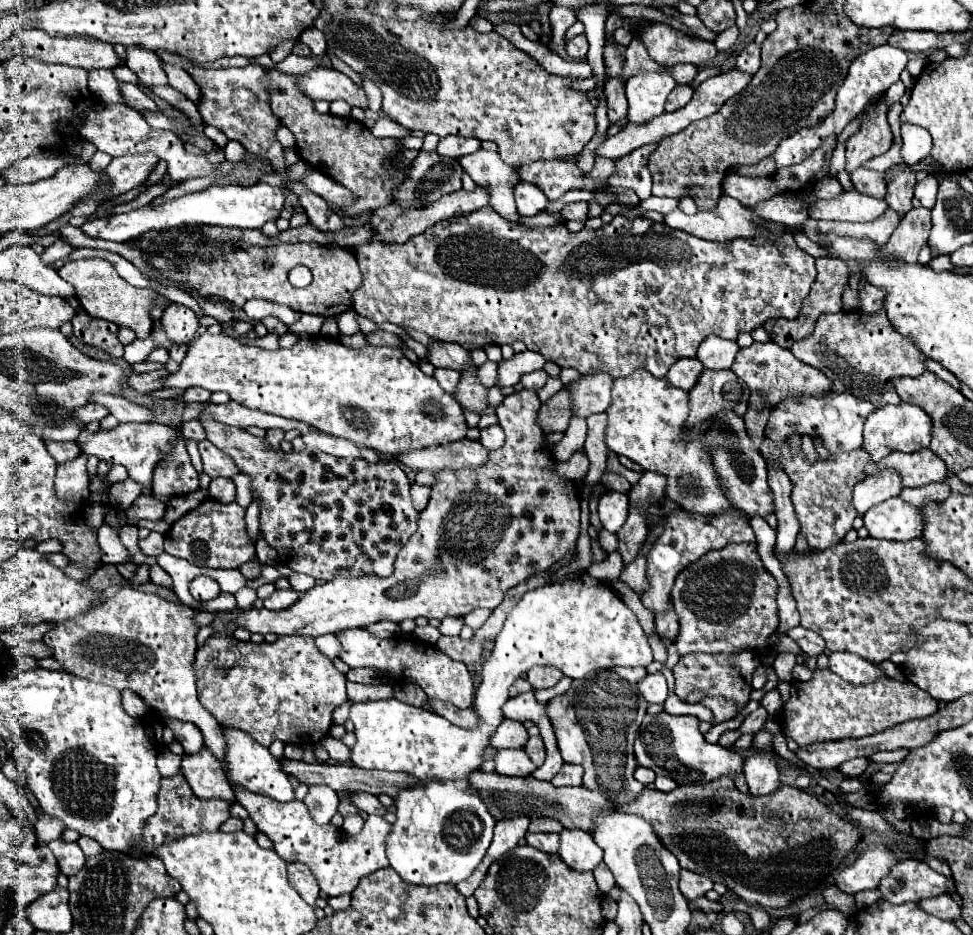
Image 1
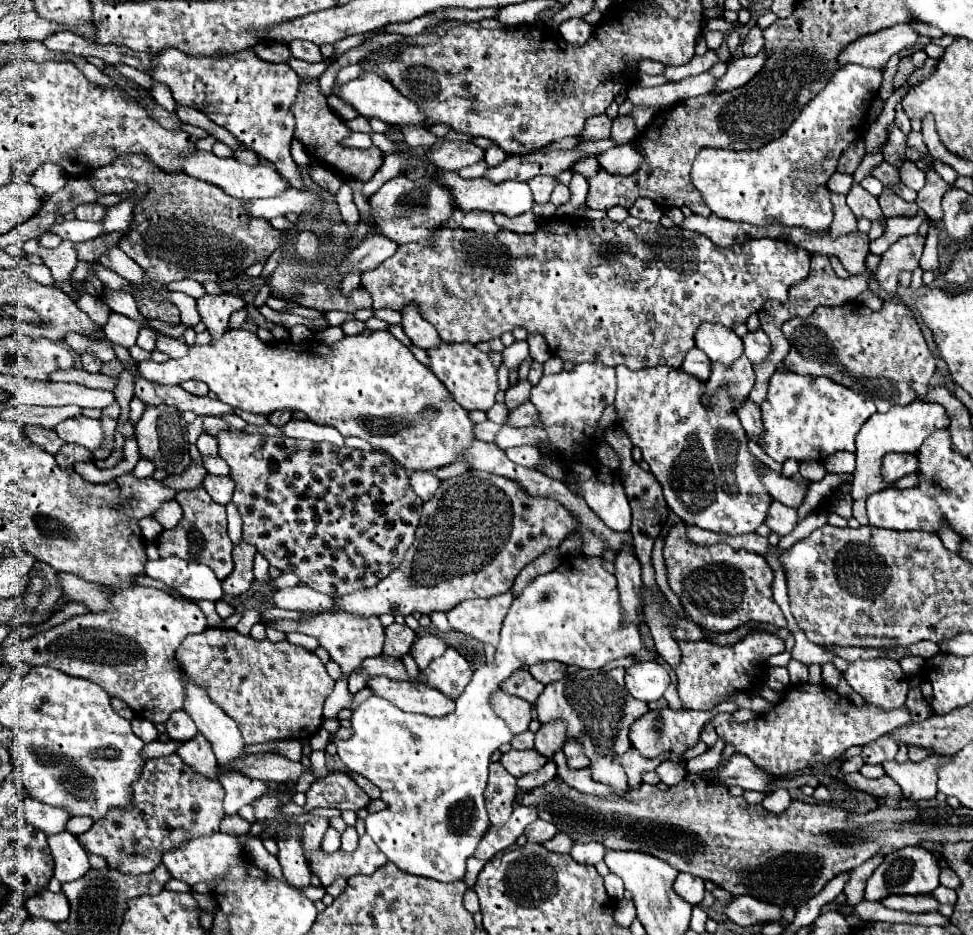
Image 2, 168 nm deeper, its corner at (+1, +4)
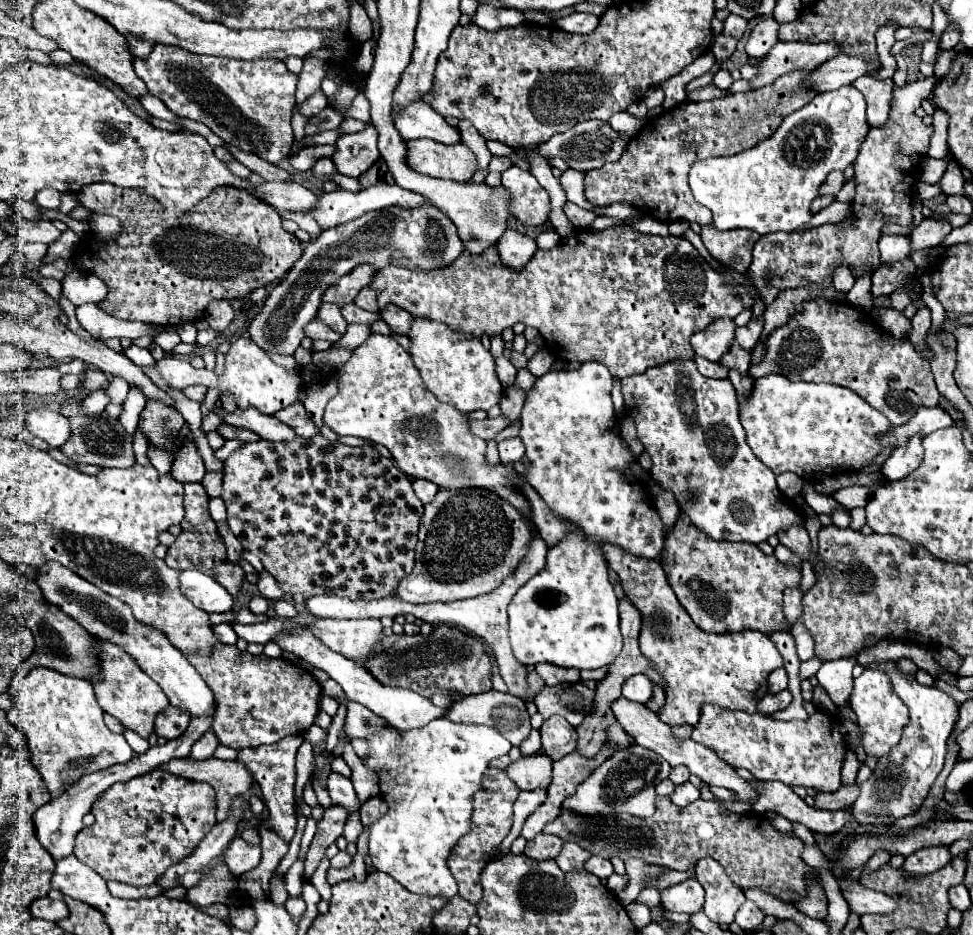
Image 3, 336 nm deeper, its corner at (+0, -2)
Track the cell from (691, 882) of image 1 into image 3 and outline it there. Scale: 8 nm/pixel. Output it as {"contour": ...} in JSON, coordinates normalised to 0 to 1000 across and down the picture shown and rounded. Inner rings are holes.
{"contour":[[[714,939],[688,948],[688,952],[679,954],[679,969],[688,975],[714,978],[723,973],[723,948]]]}

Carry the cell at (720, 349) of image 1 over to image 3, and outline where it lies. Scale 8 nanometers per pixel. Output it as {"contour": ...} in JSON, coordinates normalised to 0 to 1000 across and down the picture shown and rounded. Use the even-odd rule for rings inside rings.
{"contour":[[[741,340],[729,347],[725,353],[712,357],[708,366],[714,381],[727,383],[731,387],[739,387],[753,366],[753,355],[755,355],[753,340]]]}

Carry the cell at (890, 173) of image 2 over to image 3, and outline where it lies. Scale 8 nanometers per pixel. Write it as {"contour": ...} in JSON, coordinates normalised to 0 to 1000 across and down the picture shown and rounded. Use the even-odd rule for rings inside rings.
{"contour":[[[876,190],[868,196],[862,206],[859,209],[859,214],[864,216],[874,216],[879,211],[879,193]]]}

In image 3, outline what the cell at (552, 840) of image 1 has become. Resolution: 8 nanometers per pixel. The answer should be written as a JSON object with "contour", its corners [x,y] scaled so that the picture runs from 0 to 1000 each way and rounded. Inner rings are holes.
{"contour":[[[581,901],[577,913],[570,918],[570,922],[577,930],[585,933],[585,930],[597,930],[605,918],[607,918],[607,913],[601,907],[593,905],[591,901]]]}

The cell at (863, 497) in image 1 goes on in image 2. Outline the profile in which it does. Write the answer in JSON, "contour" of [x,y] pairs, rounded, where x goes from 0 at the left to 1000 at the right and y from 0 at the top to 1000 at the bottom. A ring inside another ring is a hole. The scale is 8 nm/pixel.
{"contour":[[[915,483],[913,488],[909,488],[909,496],[906,496],[906,513],[911,518],[919,518],[921,513],[925,513],[927,509],[939,505],[943,501],[943,492],[939,486],[923,486],[923,483]]]}

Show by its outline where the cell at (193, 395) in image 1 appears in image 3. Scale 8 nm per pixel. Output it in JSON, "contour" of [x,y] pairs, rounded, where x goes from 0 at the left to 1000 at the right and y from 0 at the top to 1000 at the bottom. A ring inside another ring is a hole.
{"contour":[[[192,413],[192,415],[188,417],[188,421],[190,421],[194,428],[209,430],[209,428],[211,428],[211,421],[213,421],[213,415],[211,415],[211,413]]]}

